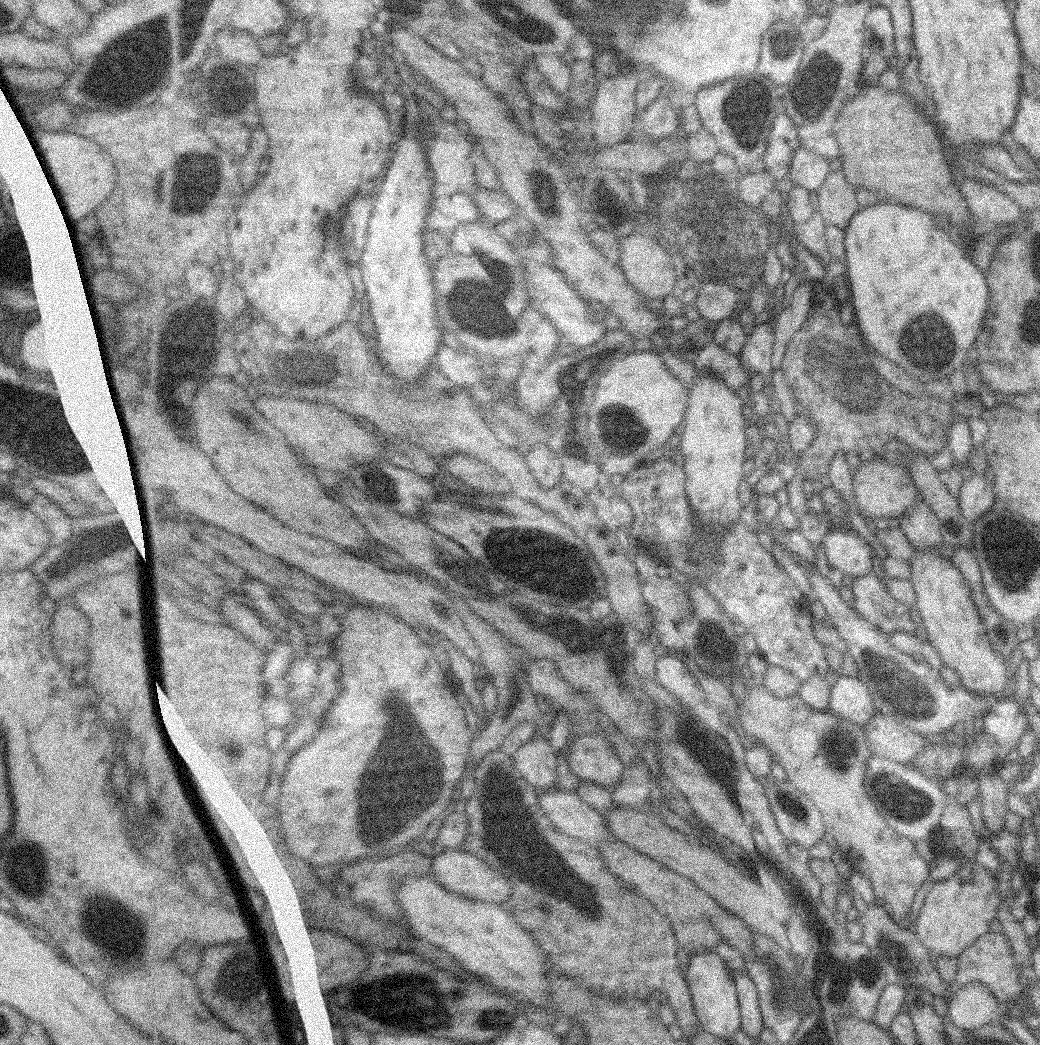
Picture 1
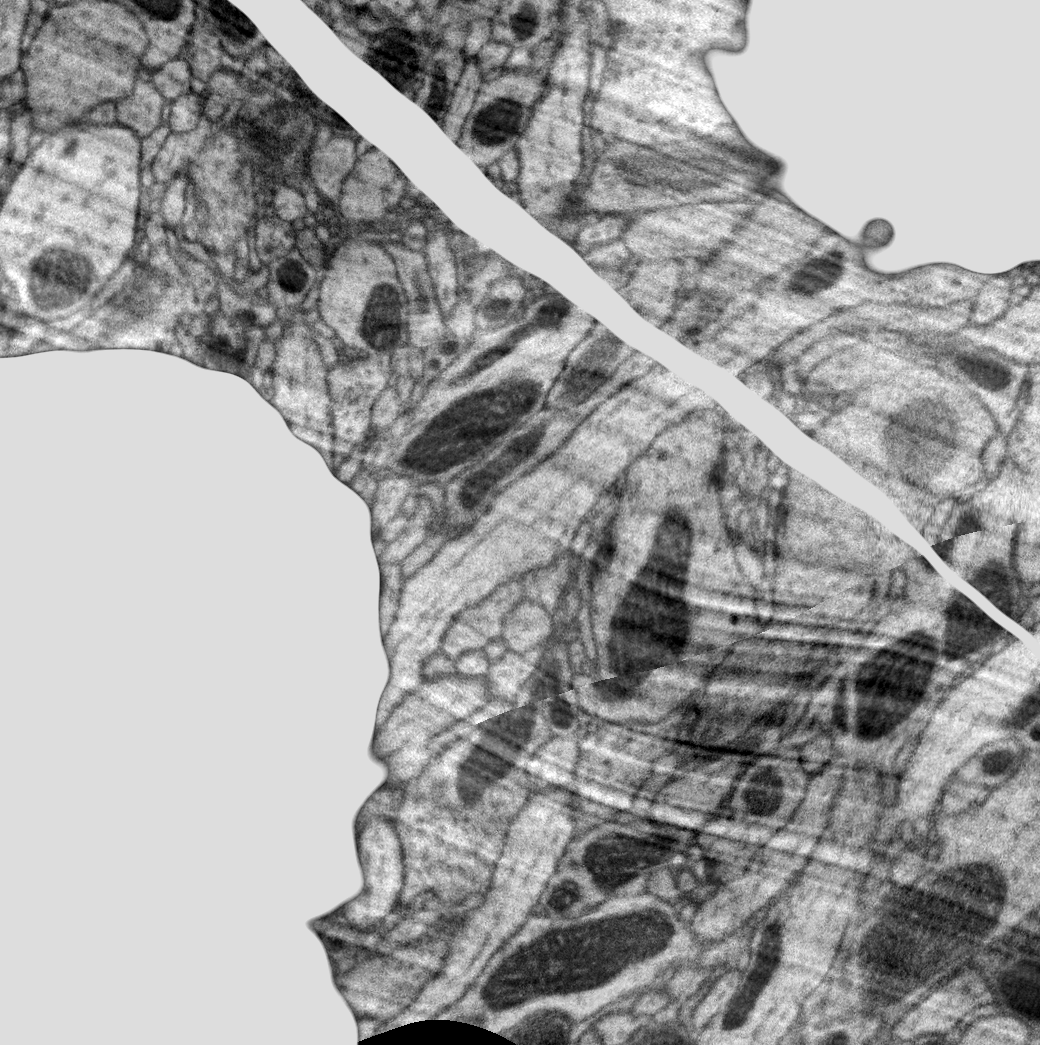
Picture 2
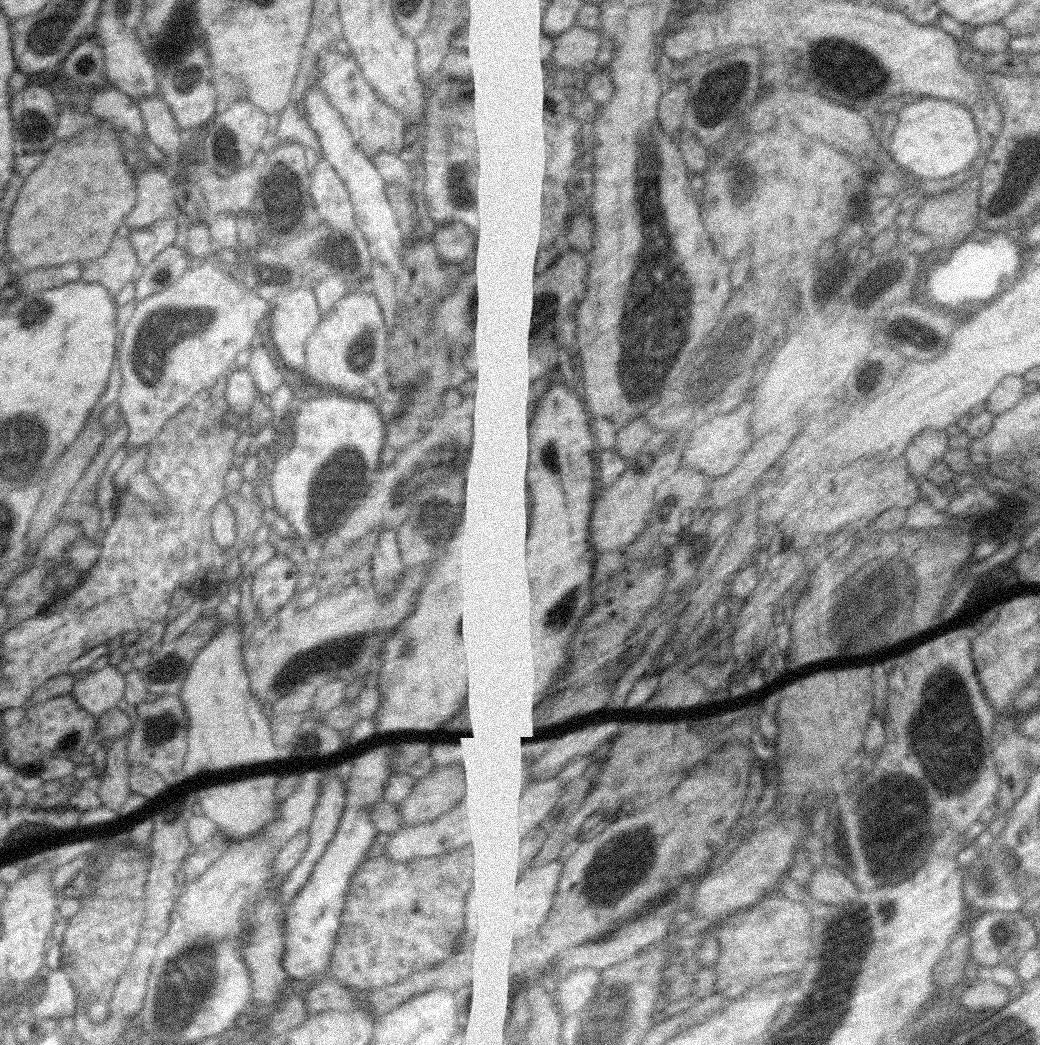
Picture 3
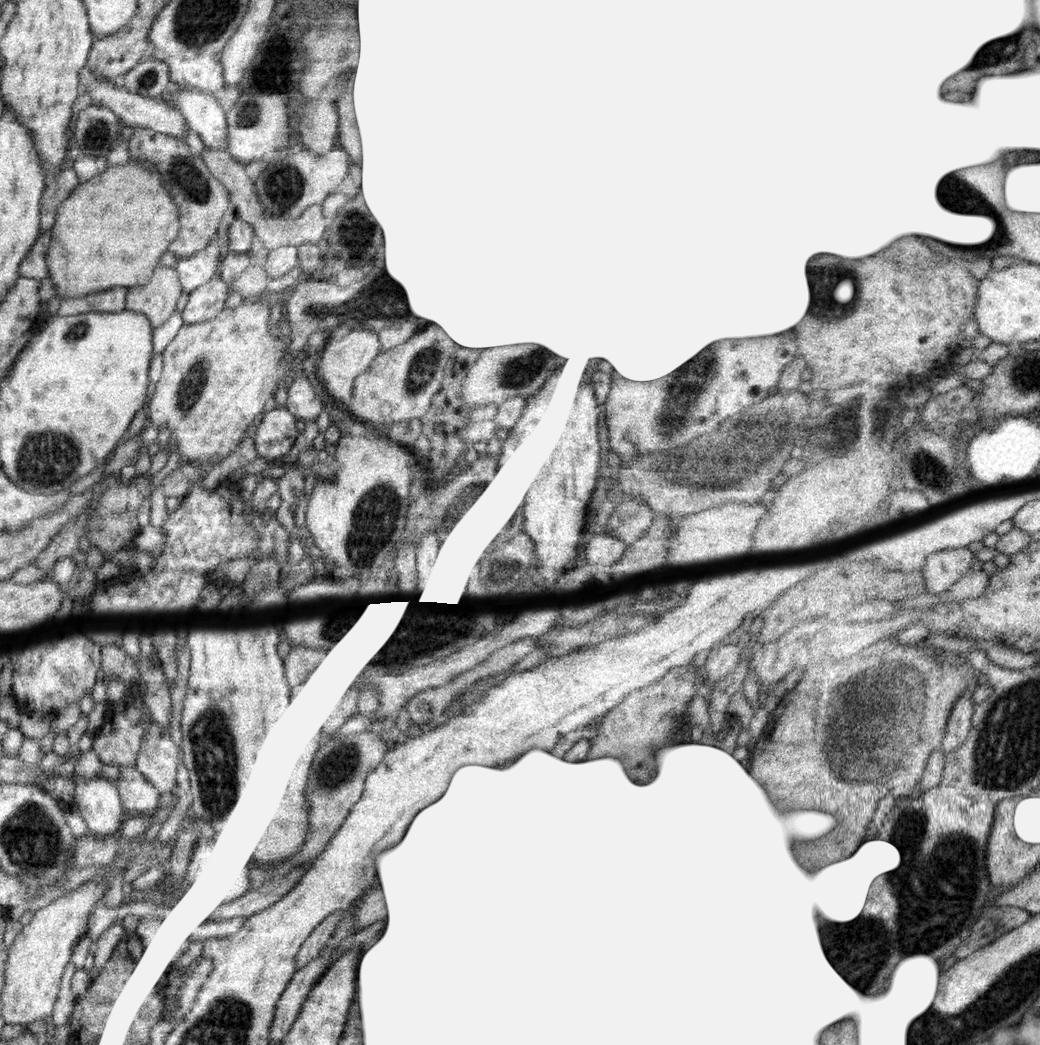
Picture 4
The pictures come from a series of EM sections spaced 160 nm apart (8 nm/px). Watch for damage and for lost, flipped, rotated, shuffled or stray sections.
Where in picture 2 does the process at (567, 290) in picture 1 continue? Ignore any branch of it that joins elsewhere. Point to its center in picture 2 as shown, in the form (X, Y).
(461, 102)

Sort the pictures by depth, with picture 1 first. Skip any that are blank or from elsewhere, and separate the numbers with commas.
1, 2, 4, 3

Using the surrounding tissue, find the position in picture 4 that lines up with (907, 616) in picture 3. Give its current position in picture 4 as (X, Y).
(927, 722)

